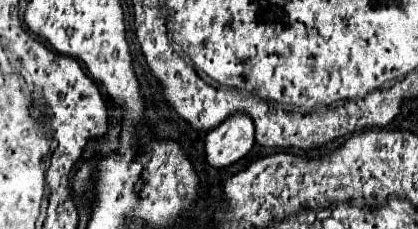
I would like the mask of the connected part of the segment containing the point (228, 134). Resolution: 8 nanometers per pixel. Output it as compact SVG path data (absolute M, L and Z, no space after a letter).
M235 111L205 137L207 163L227 167L245 157L255 145L255 125L245 111Z

